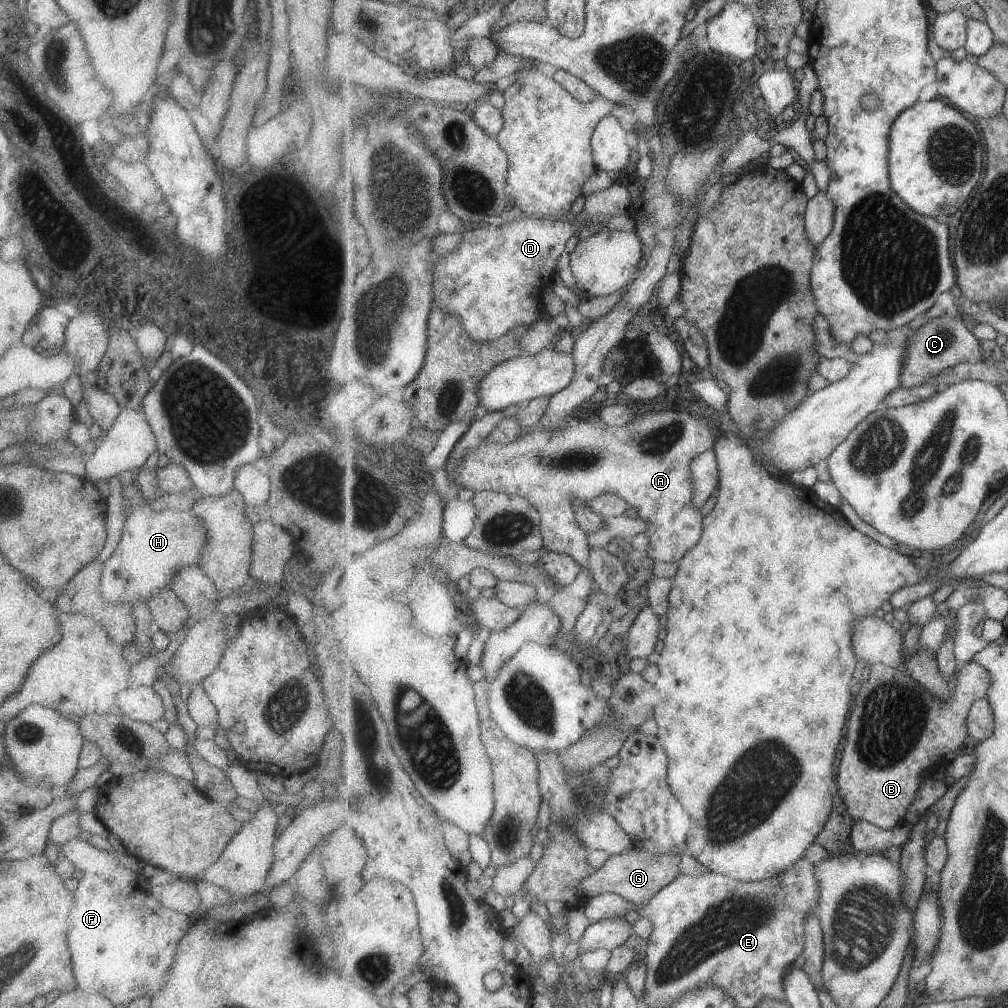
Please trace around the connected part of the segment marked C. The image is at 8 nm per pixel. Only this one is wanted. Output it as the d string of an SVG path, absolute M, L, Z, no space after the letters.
M952 309L942 315L930 319L917 329L906 341L906 355L903 361L902 386L910 389L925 384L928 378L939 371L958 365L959 363L981 363L984 356L984 342L975 338L970 330L970 323Z

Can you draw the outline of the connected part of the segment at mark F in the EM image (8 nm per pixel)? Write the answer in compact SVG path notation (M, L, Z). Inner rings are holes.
M73 837L60 846L59 853L61 858L69 860L81 872L66 924L67 948L71 954L71 968L77 988L104 996L114 1007L119 1004L127 1006L139 996L152 997L157 994L167 982L179 939L191 925L189 917L155 900L150 895L151 886L143 874L119 866L111 851L95 848L91 843Z

